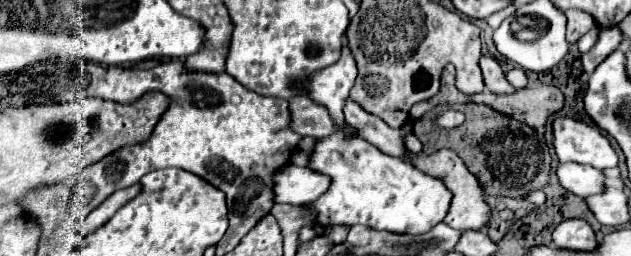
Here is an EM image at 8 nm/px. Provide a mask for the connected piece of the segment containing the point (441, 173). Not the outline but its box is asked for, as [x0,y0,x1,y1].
[411,149,491,231]

